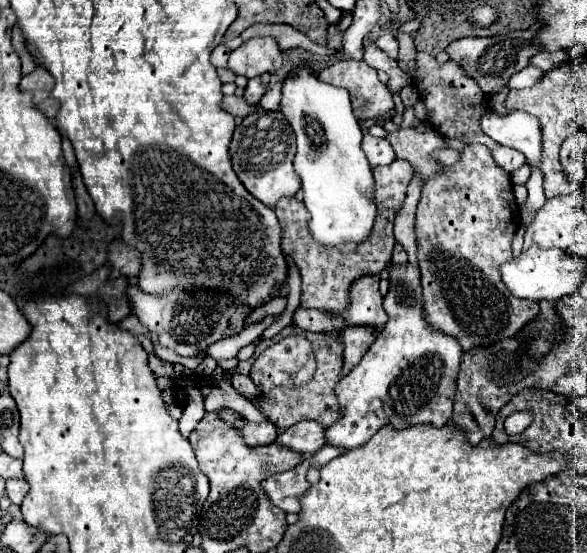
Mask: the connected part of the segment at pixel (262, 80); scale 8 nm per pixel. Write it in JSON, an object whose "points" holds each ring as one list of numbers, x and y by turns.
{"points":[[270,74,250,78,250,80,248,80,248,86,246,86,246,90,244,90,246,102,252,104,252,106,258,106,260,98,262,98,262,96,266,94,266,90,268,90,268,82,270,82]]}

